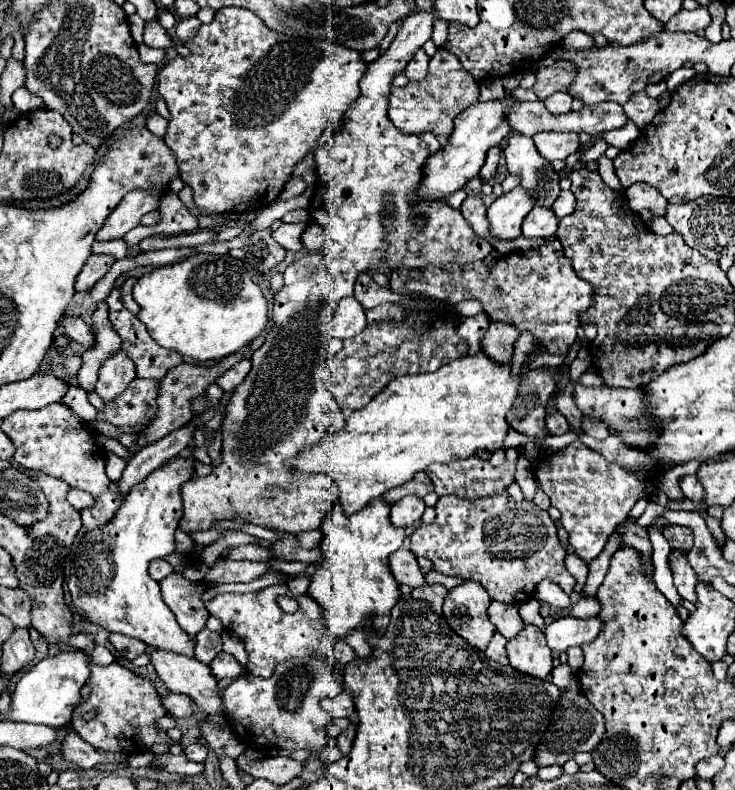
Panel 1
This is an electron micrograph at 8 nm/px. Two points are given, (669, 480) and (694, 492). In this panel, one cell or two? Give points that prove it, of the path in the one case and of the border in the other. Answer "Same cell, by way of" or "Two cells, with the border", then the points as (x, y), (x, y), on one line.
Two cells, with the border (684, 496), (679, 484), (680, 479), (686, 475), (696, 474)

